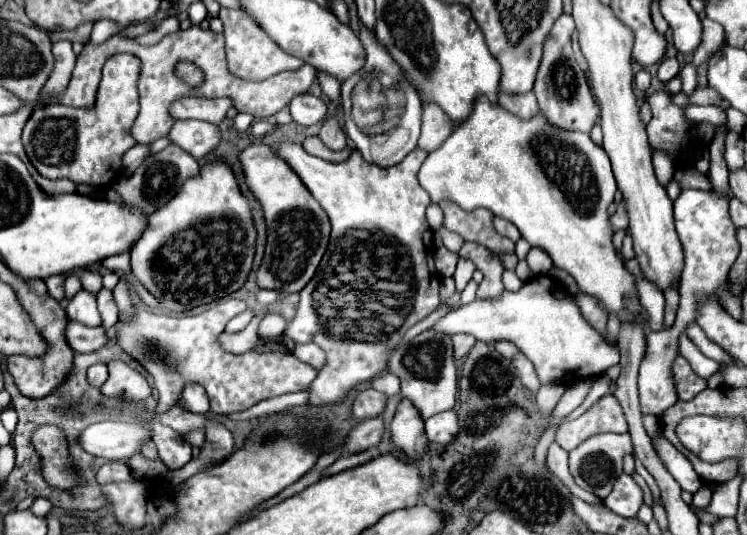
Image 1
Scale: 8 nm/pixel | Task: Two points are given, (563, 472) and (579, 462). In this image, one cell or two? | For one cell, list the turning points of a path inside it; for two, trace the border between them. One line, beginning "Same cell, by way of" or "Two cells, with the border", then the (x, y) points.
Two cells, with the border (569, 453), (569, 469), (576, 484), (584, 490), (593, 492), (603, 501)

